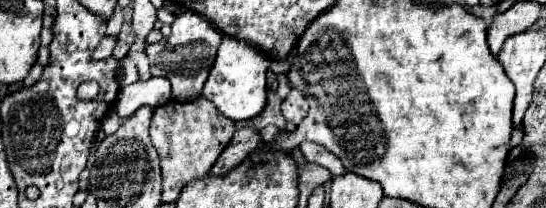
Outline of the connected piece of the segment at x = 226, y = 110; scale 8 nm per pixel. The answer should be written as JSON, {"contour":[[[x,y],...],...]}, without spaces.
{"contour":[[[223,36],[215,64],[203,86],[203,96],[211,100],[223,116],[231,120],[255,118],[263,112],[267,104],[265,72],[269,70],[269,64],[271,60],[257,46],[251,46],[249,42],[239,42],[237,38],[231,36]]]}

